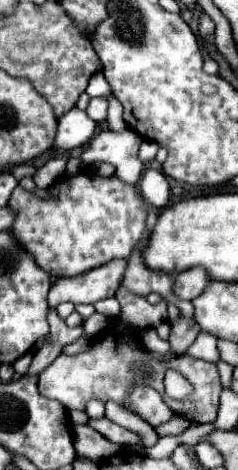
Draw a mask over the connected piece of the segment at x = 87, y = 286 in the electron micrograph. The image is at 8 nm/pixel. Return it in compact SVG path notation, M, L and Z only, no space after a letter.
M111 260L75 278L55 278L47 296L49 308L53 310L61 302L72 302L75 305L94 304L115 296L125 264L125 260Z

